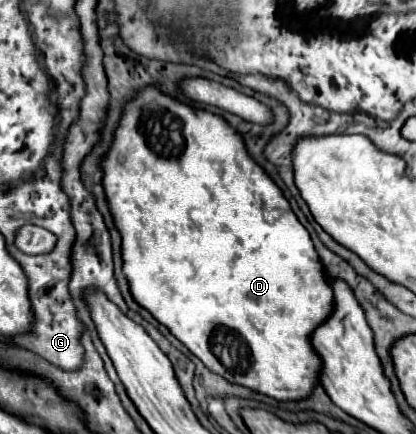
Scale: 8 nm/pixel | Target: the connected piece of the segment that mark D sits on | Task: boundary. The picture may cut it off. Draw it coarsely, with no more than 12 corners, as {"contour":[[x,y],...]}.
{"contour":[[157,87],[103,161],[133,299],[311,397],[325,265],[223,117]]}

